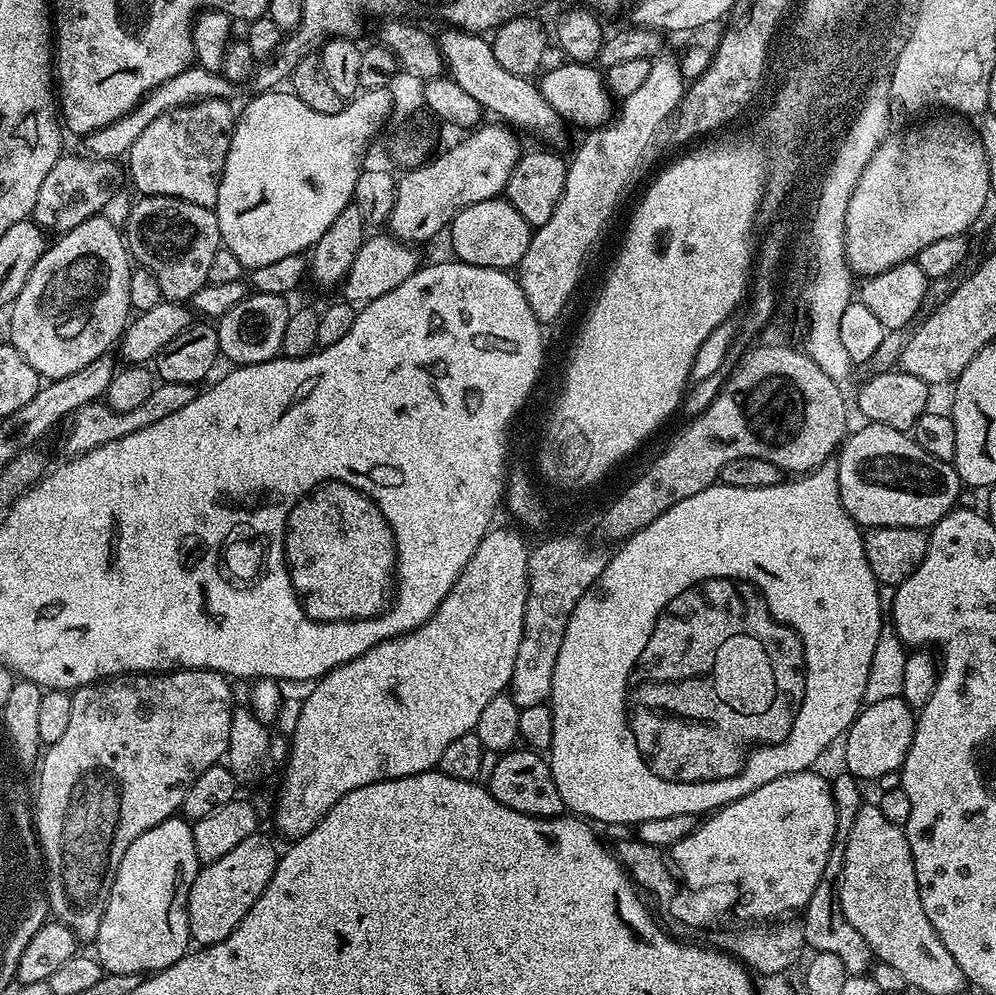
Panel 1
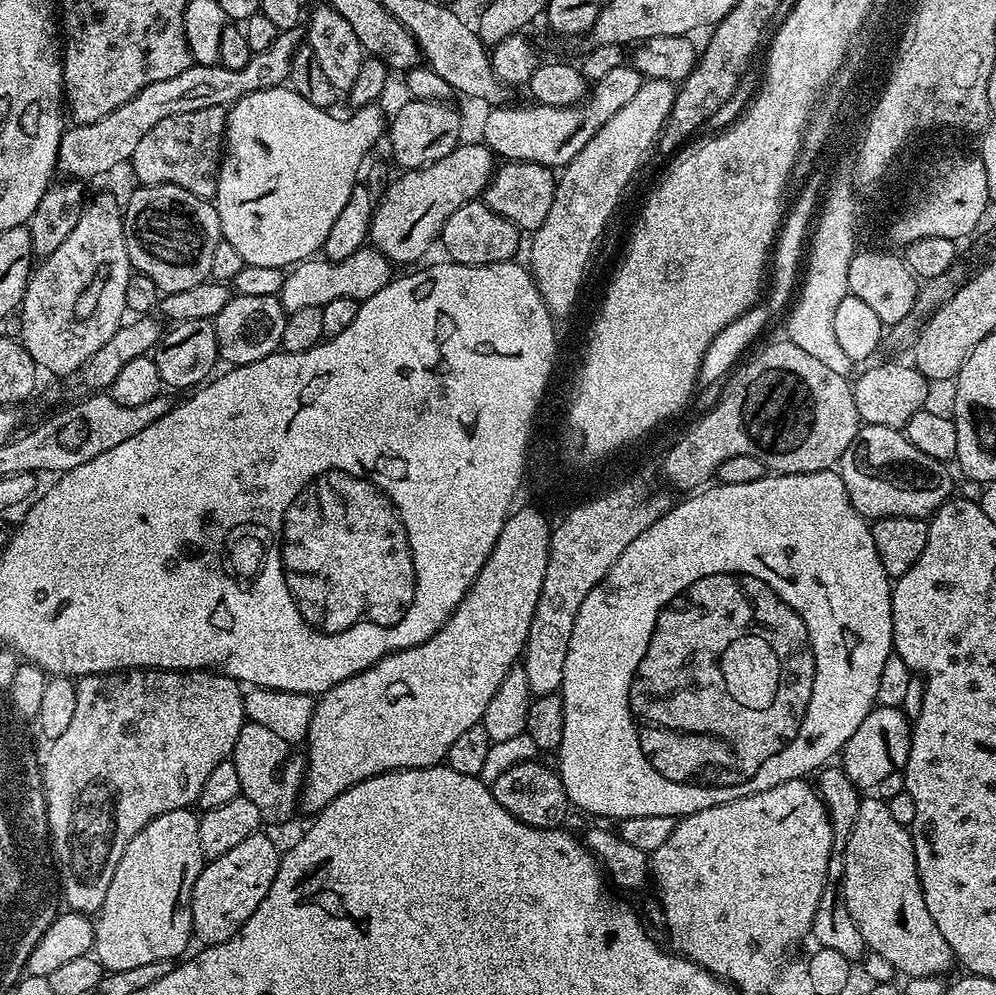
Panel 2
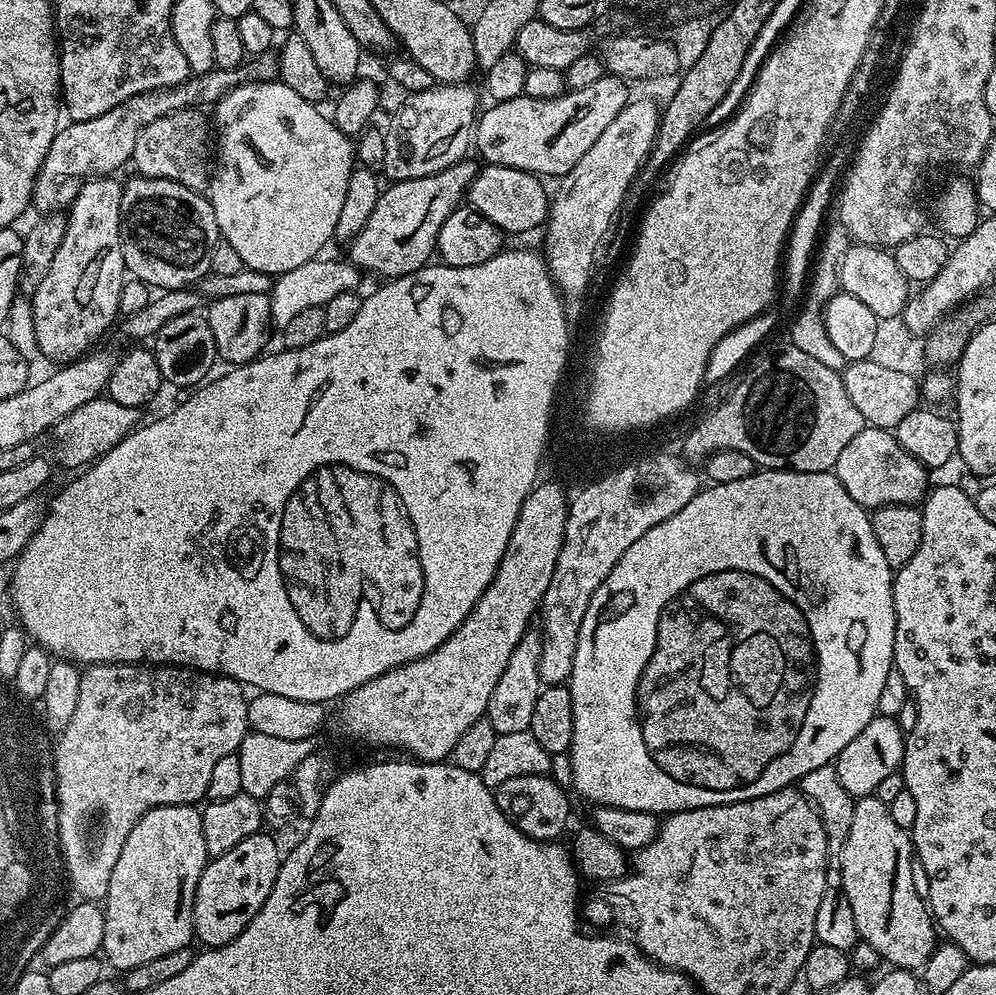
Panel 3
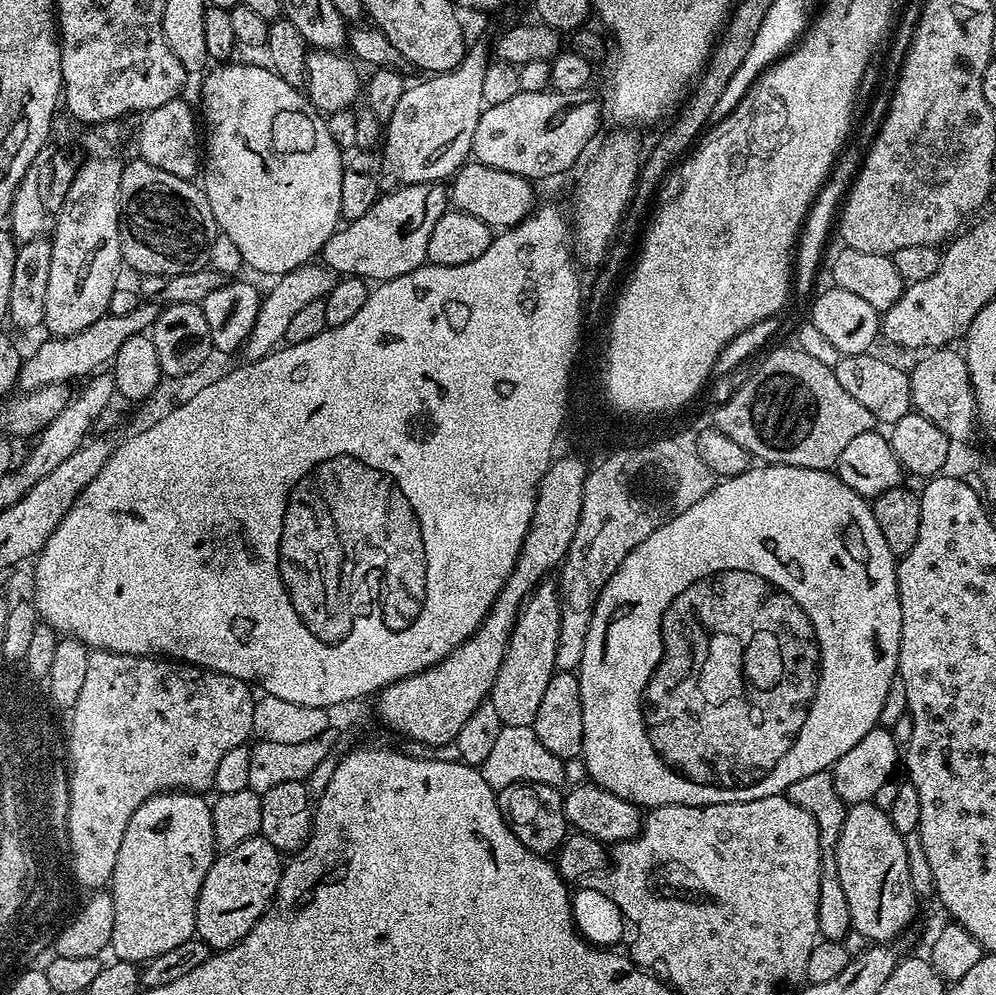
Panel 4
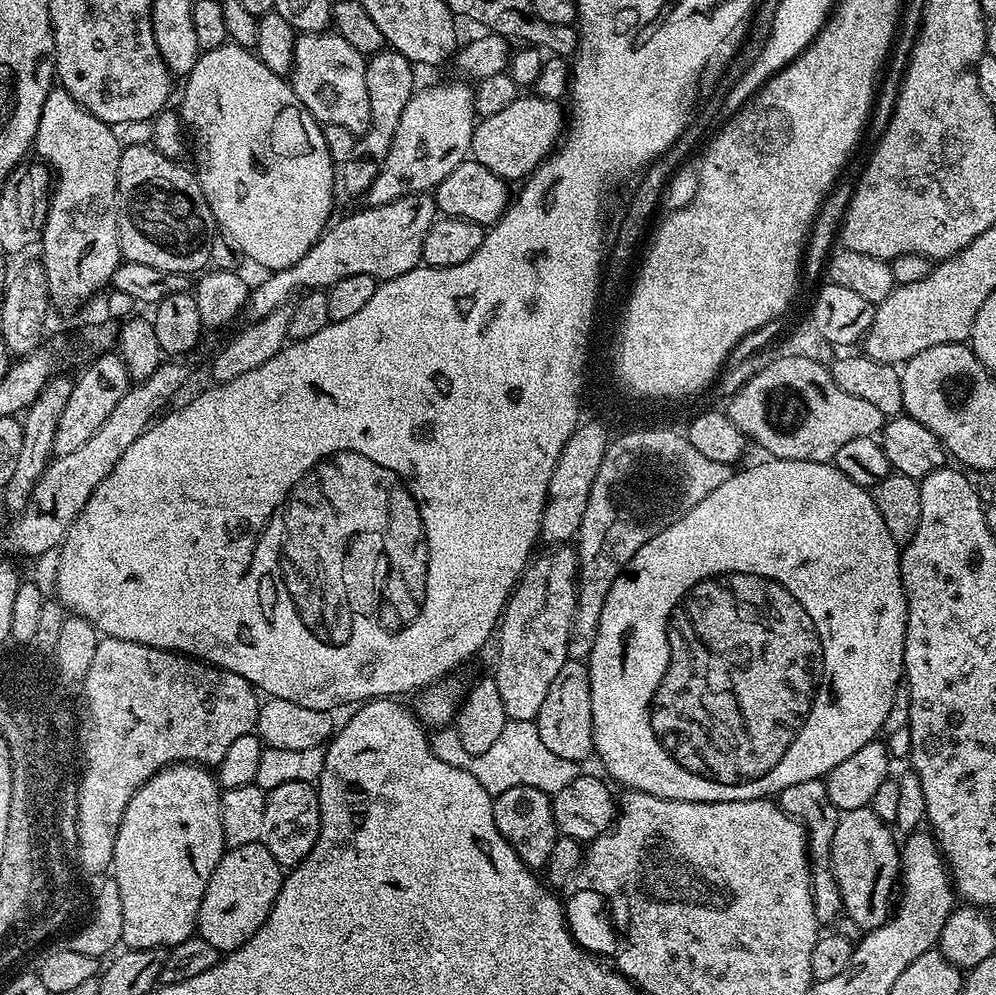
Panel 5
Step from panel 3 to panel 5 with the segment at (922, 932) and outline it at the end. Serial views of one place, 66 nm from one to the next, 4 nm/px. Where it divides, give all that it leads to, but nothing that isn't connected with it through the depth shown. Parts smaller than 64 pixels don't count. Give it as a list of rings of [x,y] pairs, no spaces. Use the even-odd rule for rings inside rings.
[[[870,806],[843,813],[834,830],[832,869],[842,894],[843,915],[852,918],[863,930],[886,924],[894,907],[894,893],[902,876],[900,848],[895,839],[889,821],[878,818]]]

